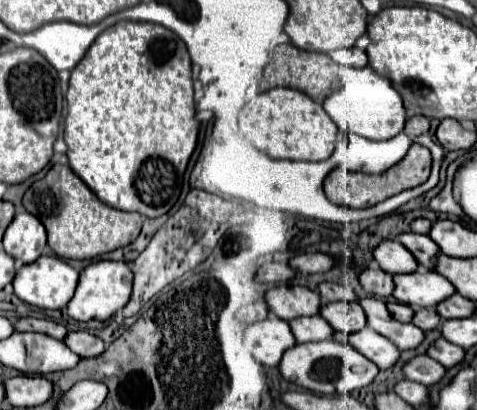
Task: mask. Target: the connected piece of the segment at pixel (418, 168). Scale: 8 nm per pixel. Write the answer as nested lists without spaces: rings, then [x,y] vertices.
[[[413,144],[409,148],[407,156],[383,174],[373,176],[373,174],[365,174],[365,172],[347,172],[347,170],[335,168],[325,178],[325,194],[335,204],[349,206],[349,208],[367,208],[367,206],[375,206],[379,202],[383,202],[389,196],[395,196],[403,190],[409,190],[409,188],[415,188],[415,186],[427,182],[429,174],[431,174],[431,154],[429,154],[429,150],[421,144]]]

